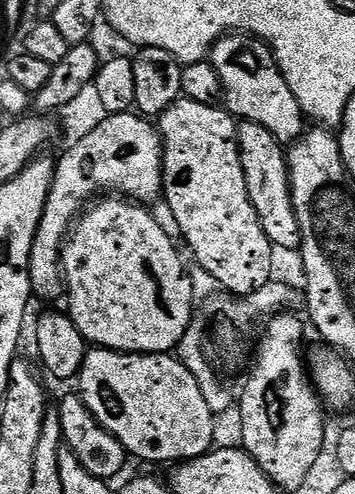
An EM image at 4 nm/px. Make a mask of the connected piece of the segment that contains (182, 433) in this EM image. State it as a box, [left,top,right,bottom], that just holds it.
[78,348,216,464]

